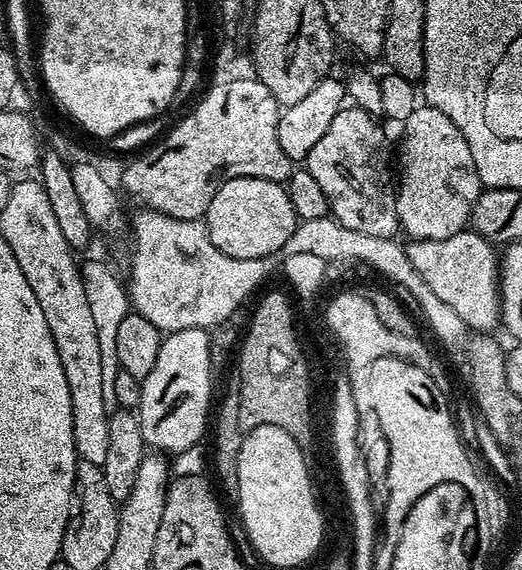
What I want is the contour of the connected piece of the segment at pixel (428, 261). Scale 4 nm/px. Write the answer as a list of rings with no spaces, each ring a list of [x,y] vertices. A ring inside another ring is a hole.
[[[464,228],[448,239],[411,240],[405,247],[421,279],[457,312],[467,327],[475,332],[491,332],[500,325],[499,258],[496,247],[486,238]]]

